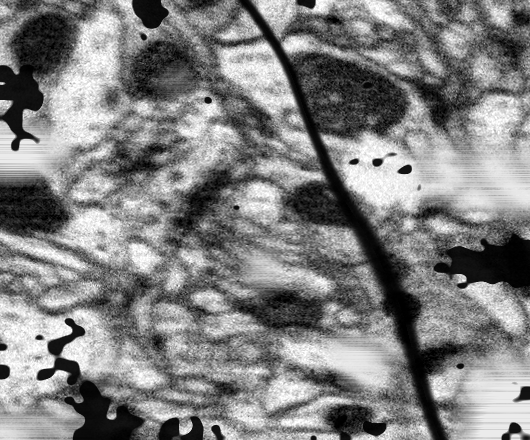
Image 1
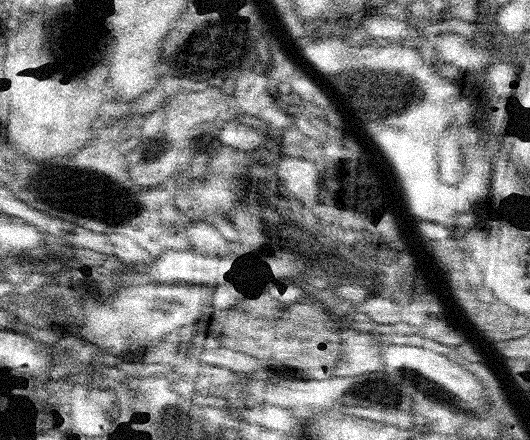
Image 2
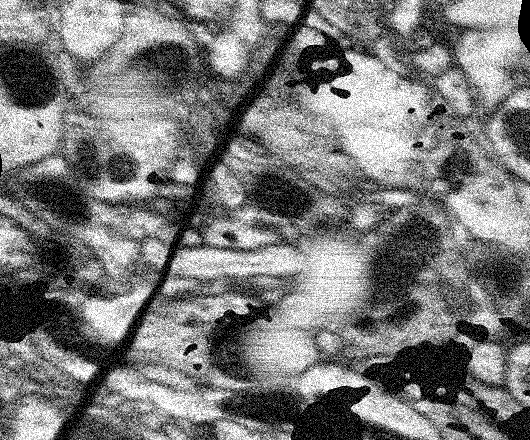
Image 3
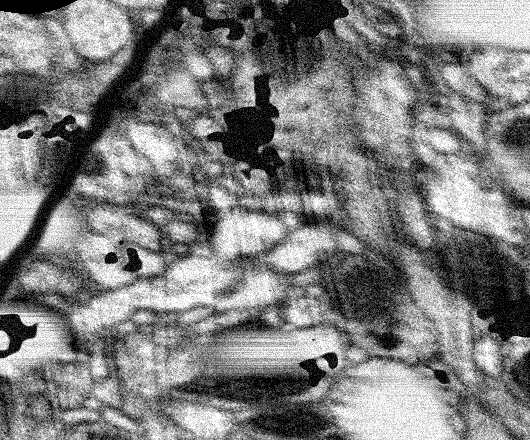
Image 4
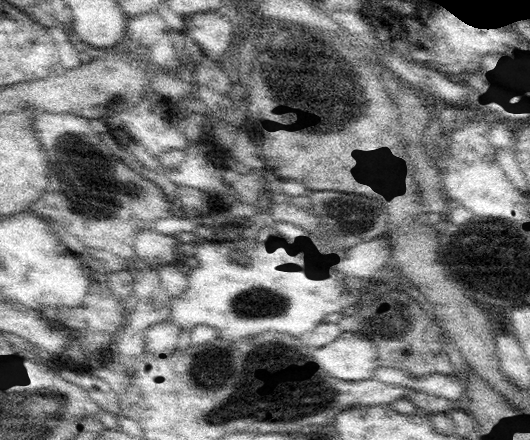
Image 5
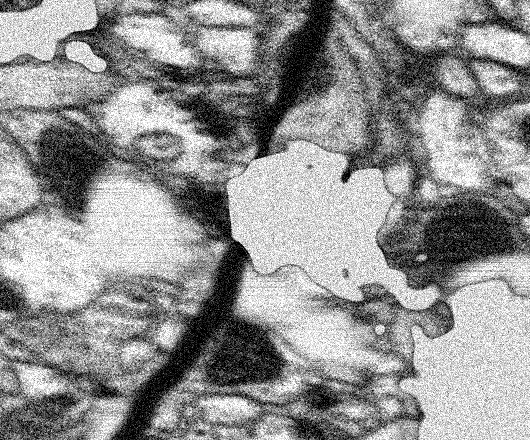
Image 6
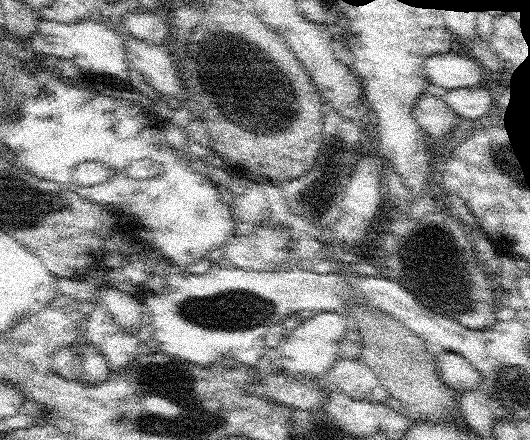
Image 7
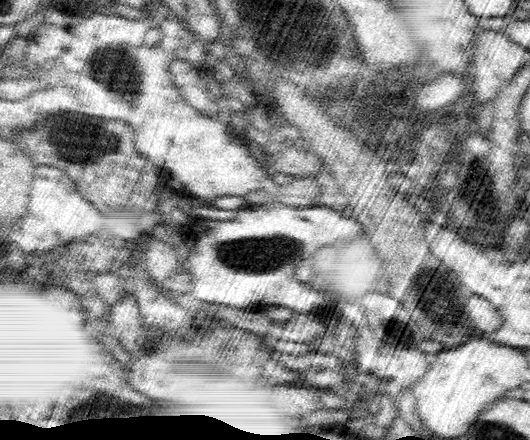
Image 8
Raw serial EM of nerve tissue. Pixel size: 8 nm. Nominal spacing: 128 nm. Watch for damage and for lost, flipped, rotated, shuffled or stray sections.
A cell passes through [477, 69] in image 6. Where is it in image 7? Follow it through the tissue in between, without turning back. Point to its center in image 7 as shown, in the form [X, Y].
[472, 102]

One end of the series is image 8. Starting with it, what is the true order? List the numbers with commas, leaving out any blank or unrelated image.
8, 7, 6, 5, 4, 3, 2, 1

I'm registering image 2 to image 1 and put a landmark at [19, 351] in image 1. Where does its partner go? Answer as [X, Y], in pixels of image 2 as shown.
[70, 330]

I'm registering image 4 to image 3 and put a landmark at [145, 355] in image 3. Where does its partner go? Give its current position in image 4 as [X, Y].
[152, 370]

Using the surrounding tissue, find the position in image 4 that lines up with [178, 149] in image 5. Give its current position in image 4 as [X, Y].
[145, 120]

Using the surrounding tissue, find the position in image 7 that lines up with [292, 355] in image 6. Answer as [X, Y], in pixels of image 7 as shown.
[280, 385]

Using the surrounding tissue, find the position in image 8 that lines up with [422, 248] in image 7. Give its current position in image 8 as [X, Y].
[469, 180]

